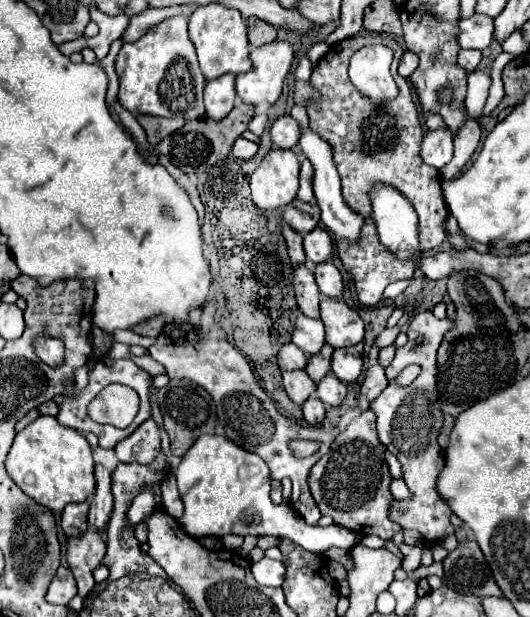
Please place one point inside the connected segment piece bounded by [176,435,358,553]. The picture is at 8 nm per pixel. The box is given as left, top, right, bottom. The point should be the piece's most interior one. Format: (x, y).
(225, 489)

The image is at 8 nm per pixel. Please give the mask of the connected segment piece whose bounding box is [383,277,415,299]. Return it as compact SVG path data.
M414 277L407 279L407 280L400 280L397 282L394 282L390 285L388 285L384 292L383 297L386 297L386 299L395 299L399 294L404 292L404 290L413 283Z

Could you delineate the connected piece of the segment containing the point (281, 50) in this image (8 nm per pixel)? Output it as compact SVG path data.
M274 41L252 49L250 59L252 69L236 77L236 93L248 105L256 107L262 101L272 105L282 93L282 83L292 67L294 51L290 43Z

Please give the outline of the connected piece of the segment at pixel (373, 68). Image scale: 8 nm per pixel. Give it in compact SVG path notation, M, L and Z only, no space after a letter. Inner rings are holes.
M384 45L362 47L350 59L350 81L372 101L396 97L398 89L388 73L388 49Z

